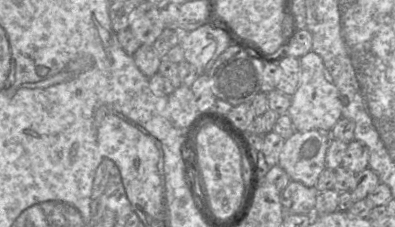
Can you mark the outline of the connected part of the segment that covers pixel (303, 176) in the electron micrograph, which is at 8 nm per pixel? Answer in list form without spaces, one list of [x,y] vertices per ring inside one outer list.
[[[320,130],[295,131],[284,141],[279,165],[291,180],[315,187],[326,168],[326,152],[330,133]]]

